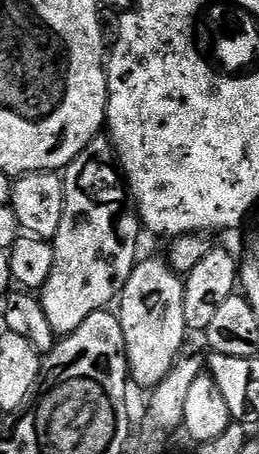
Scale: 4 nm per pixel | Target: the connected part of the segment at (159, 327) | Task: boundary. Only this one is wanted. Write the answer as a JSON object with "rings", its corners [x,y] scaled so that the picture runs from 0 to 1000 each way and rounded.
{"rings":[[[625,566],[568,568],[525,575],[521,597],[498,608],[471,648],[452,659],[452,689],[467,731],[483,731],[483,767],[490,769],[490,811],[510,844],[595,855],[637,835],[668,802],[707,773],[707,756],[726,751],[730,729],[714,714],[714,643],[710,615],[680,604]]]}

